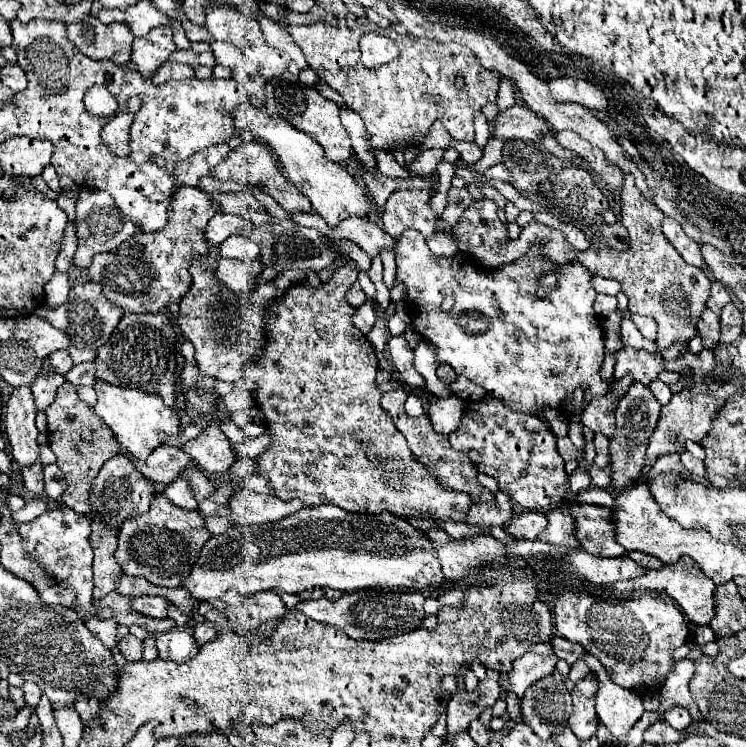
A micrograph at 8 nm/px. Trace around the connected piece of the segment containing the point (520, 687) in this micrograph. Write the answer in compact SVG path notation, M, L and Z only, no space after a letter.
M526 652L512 664L512 670L506 676L506 692L522 698L526 688L530 688L536 680L548 676L556 668L556 656L538 656L534 652Z

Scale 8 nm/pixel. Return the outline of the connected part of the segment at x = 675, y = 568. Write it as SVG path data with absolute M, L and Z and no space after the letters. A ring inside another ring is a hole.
M680 558L680 562L662 566L662 570L648 570L644 576L636 578L636 580L614 584L612 590L620 592L620 594L632 594L636 590L652 590L658 594L666 594L682 608L684 616L694 626L710 624L710 620L714 618L714 590L716 590L716 586L712 580L708 580L702 574L702 570L696 566L696 562L692 562L692 558Z

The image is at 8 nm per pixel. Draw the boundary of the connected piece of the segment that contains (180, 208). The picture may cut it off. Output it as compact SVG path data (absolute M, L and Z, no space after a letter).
M180 186L170 202L168 224L158 232L136 232L116 252L96 254L88 268L88 278L102 284L110 302L126 312L160 312L170 302L178 302L190 288L190 262L208 250L204 226L218 210L200 188Z

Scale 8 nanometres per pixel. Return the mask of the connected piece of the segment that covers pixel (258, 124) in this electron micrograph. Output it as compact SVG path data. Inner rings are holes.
M242 104L234 110L234 126L252 132L278 154L284 176L310 200L312 210L318 212L328 226L336 226L338 220L344 220L348 216L364 216L366 212L374 210L374 206L368 202L366 190L354 182L346 168L324 158L324 150L320 150L320 144L316 144L312 136L302 134L292 124L284 122L284 118L270 114L266 108Z

